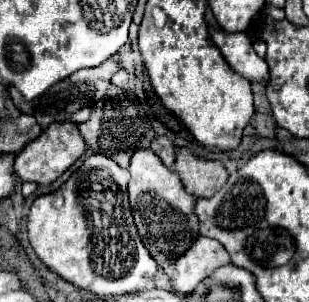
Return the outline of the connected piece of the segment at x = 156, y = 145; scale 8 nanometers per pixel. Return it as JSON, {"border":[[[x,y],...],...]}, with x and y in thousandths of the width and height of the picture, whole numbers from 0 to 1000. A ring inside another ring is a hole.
{"border":[[[505,454],[505,460],[485,474],[485,493],[524,526],[524,540],[531,540],[544,560],[563,553],[570,487],[563,487],[563,474],[557,474],[544,454]]]}

